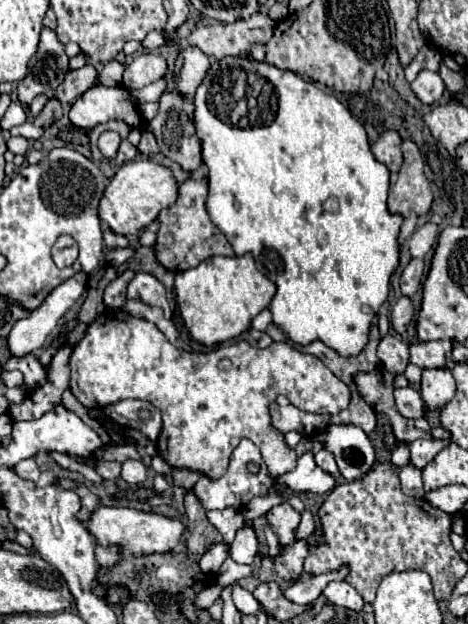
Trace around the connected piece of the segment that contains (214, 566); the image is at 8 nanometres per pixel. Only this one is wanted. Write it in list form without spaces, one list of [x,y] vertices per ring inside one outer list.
[[[221,542],[221,544],[215,544],[209,552],[205,552],[201,558],[199,558],[199,570],[203,574],[217,574],[223,560],[229,556],[227,552],[227,546]]]

